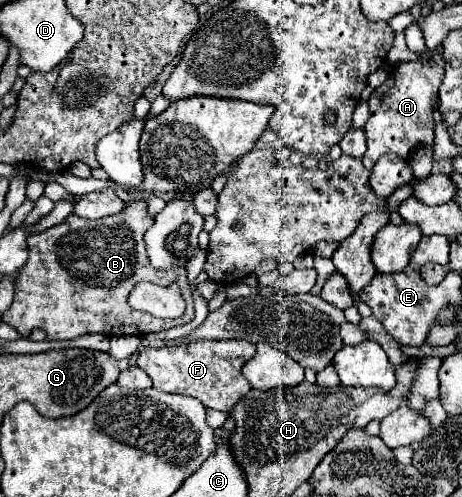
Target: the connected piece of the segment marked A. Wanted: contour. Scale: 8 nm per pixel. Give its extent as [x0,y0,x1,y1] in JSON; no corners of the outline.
[363,48,445,168]

